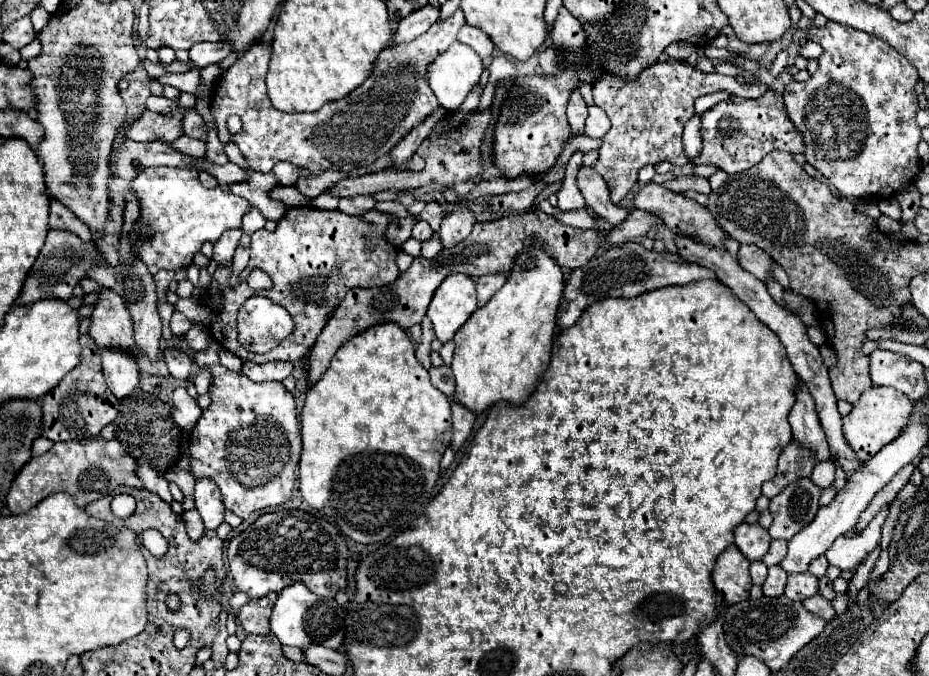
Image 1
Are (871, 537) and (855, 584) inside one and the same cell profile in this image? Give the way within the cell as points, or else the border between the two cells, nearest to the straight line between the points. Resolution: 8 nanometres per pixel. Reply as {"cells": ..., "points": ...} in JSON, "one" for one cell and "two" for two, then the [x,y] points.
{"cells":"two","points":[[855,571],[859,567],[859,565],[861,565],[866,560],[866,558],[877,547],[877,545],[880,544]]}

